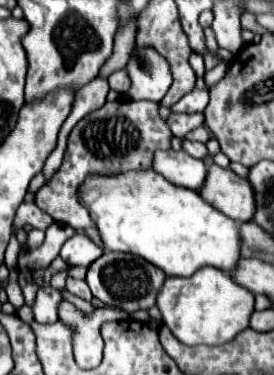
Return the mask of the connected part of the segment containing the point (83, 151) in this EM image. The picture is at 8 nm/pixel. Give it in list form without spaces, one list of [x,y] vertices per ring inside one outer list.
[[[115,100],[107,102],[103,108],[87,114],[73,132],[69,134],[67,152],[61,168],[53,178],[41,186],[35,194],[35,204],[47,212],[55,222],[67,224],[71,228],[87,230],[95,228],[89,210],[79,202],[79,188],[87,176],[111,176],[125,174],[131,170],[149,170],[153,168],[153,156],[157,150],[171,148],[171,130],[157,112],[157,104],[149,100]]]

